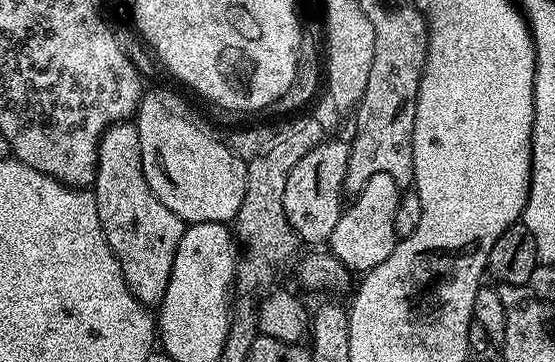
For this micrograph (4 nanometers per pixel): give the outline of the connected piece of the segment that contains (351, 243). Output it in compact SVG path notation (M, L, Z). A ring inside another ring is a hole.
M379 172L370 176L360 187L360 195L352 202L352 207L345 209L340 215L330 239L330 253L338 259L349 272L367 272L373 270L395 248L398 241L393 228L394 208L398 208L398 200L402 190L394 180L385 173Z

